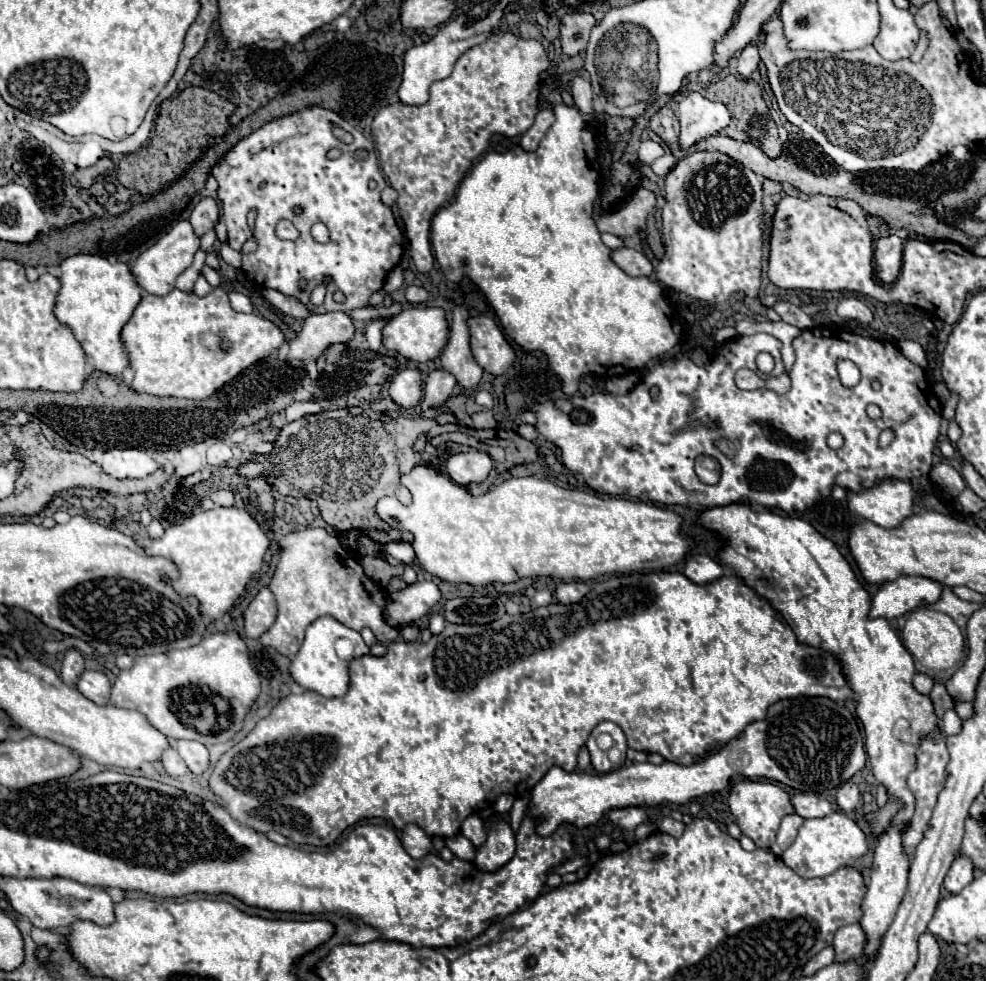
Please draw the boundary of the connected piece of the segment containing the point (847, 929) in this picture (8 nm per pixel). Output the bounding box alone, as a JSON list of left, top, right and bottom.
[833,924,865,964]

